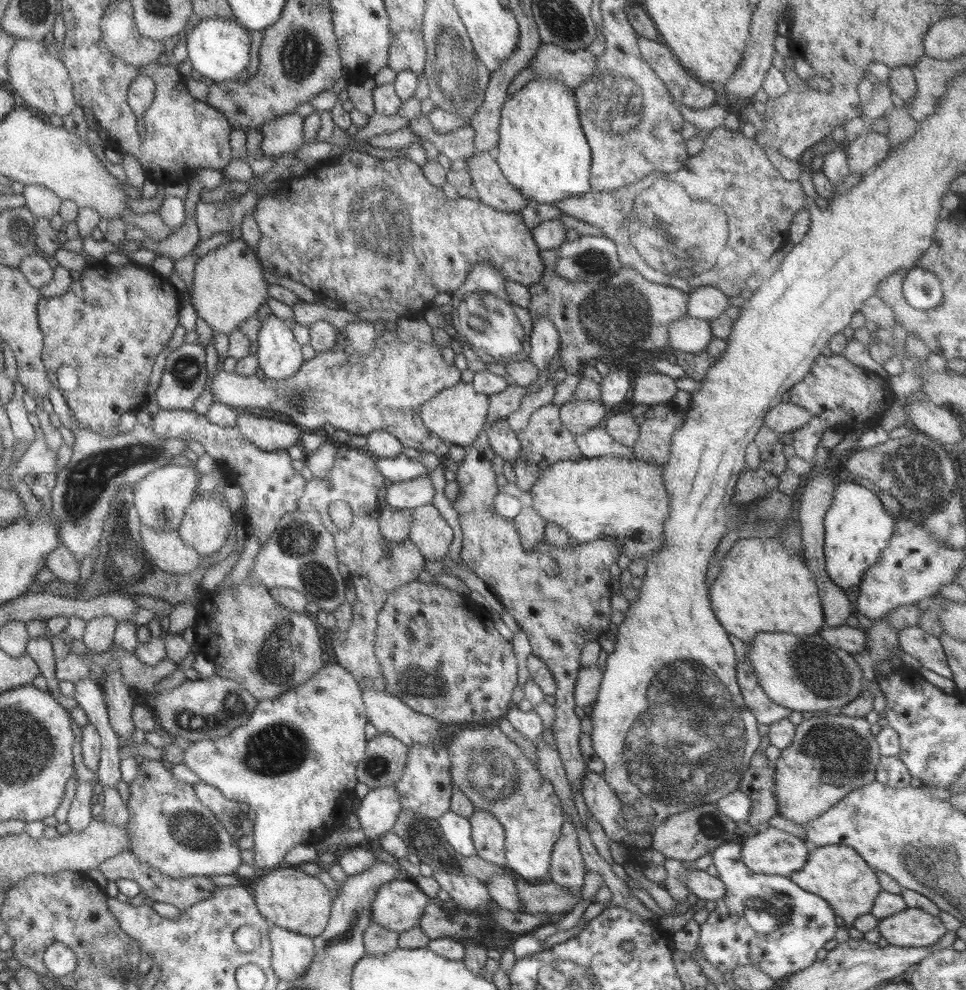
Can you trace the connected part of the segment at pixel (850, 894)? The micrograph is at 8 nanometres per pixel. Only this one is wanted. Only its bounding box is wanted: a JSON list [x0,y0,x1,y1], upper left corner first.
[789,845,882,926]

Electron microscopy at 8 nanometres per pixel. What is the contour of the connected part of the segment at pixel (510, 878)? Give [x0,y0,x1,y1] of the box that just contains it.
[486,870,523,912]

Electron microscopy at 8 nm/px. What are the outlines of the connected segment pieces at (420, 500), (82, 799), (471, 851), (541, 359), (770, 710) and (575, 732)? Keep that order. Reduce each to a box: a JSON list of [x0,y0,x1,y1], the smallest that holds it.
[[385,474,434,510],[67,781,96,832],[436,810,476,859],[529,316,560,374],[736,657,792,726],[453,431,622,797]]

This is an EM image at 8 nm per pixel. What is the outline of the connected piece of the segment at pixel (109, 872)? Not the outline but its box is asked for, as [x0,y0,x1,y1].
[98,851,219,911]

